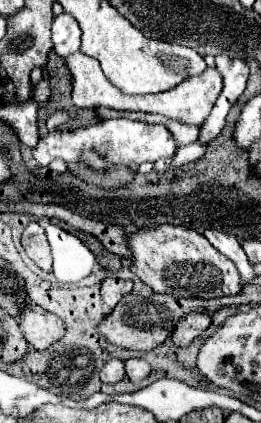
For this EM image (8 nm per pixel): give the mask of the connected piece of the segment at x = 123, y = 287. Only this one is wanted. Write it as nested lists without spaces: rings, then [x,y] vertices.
[[[110,276],[110,278],[106,278],[104,282],[102,282],[102,300],[104,300],[104,304],[106,304],[106,308],[114,308],[118,302],[120,302],[120,298],[124,296],[124,294],[130,294],[132,292],[132,280],[120,280],[120,278],[116,278],[116,276]]]

